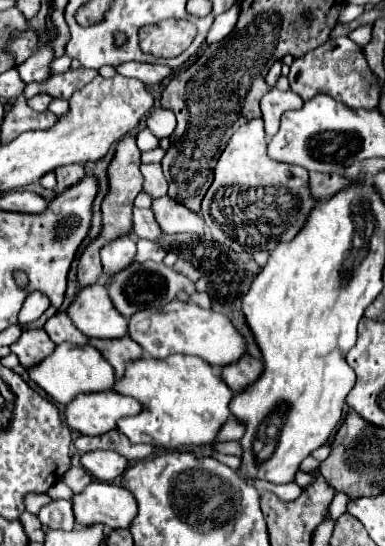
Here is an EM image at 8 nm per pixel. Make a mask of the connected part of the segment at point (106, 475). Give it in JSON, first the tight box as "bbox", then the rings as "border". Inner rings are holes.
{"bbox":[81,449,127,481],"border":[[[97,449],[81,455],[81,465],[97,479],[97,481],[113,481],[127,469],[127,459],[119,453]]]}

